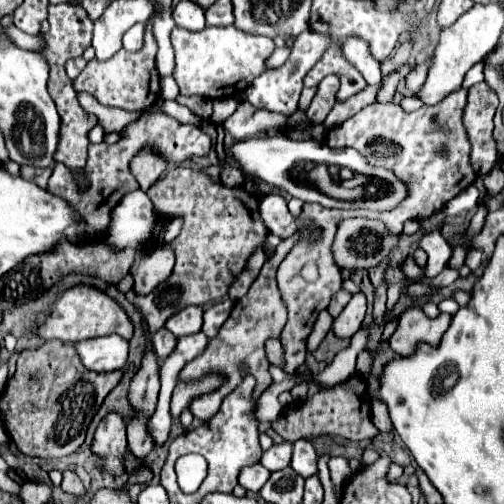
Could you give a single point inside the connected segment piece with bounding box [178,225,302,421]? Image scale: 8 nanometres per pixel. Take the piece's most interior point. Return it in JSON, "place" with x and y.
{"place":[239,346]}

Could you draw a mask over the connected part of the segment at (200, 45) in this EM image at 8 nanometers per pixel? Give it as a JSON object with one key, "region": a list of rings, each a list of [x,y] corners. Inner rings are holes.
{"region":[[[234,25],[206,27],[198,33],[174,27],[172,47],[176,57],[172,77],[178,83],[180,95],[200,95],[208,99],[234,97],[242,93],[264,71],[264,61],[274,51],[274,43],[270,37],[248,35]]]}

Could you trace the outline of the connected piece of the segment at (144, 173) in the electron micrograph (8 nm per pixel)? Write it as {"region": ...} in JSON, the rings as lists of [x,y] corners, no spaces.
{"region":[[[140,153],[138,157],[134,157],[132,161],[132,173],[138,179],[140,187],[144,191],[148,191],[148,187],[160,179],[160,175],[166,169],[166,161],[162,161],[162,157],[154,157],[154,153]]]}

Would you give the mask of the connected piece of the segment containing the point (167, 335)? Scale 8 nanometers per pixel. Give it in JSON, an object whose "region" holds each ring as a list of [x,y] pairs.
{"region":[[[162,327],[162,329],[158,329],[154,335],[152,335],[152,345],[154,345],[154,353],[156,353],[156,357],[158,357],[158,361],[162,363],[172,351],[174,351],[174,345],[176,345],[176,337],[166,329],[166,327]]]}

